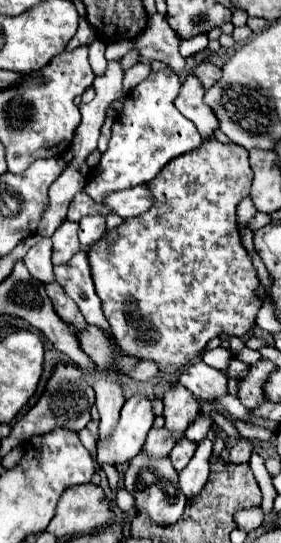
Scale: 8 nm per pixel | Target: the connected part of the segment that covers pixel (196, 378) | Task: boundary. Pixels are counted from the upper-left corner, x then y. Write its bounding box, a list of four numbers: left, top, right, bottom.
[178,360,228,402]

